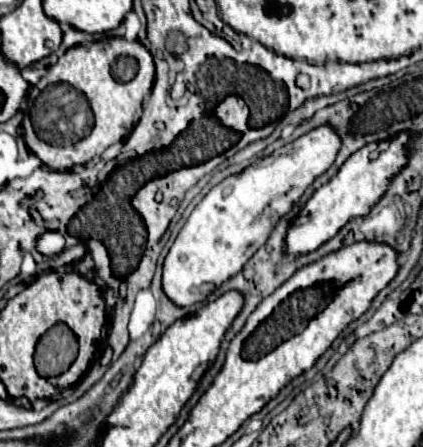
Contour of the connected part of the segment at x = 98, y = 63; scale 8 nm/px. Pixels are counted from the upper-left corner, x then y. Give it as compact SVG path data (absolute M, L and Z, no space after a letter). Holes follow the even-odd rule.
M107 37L101 41L93 41L89 47L77 45L71 47L63 57L59 57L59 61L47 69L45 79L49 83L57 83L57 81L69 81L73 87L81 89L89 99L87 99L87 119L85 125L77 125L77 127L65 127L65 131L61 131L65 137L69 137L69 133L89 133L93 127L93 133L79 140L77 143L61 147L61 145L51 145L49 143L59 143L59 139L51 141L51 131L45 131L43 141L39 139L35 133L31 119L28 113L24 114L21 126L25 129L25 143L27 147L49 167L49 169L57 169L57 171L65 171L72 169L75 165L85 165L96 157L99 157L107 147L111 147L113 143L121 141L131 129L135 119L141 113L141 105L143 99L147 97L147 93L151 93L153 89L153 81L155 81L155 63L151 53L147 51L147 47L139 41L127 41L123 37ZM121 55L129 55L135 57L139 61L139 73L127 81L127 83L119 83L113 77L113 63L121 57ZM93 113L95 113L95 125L93 125Z

